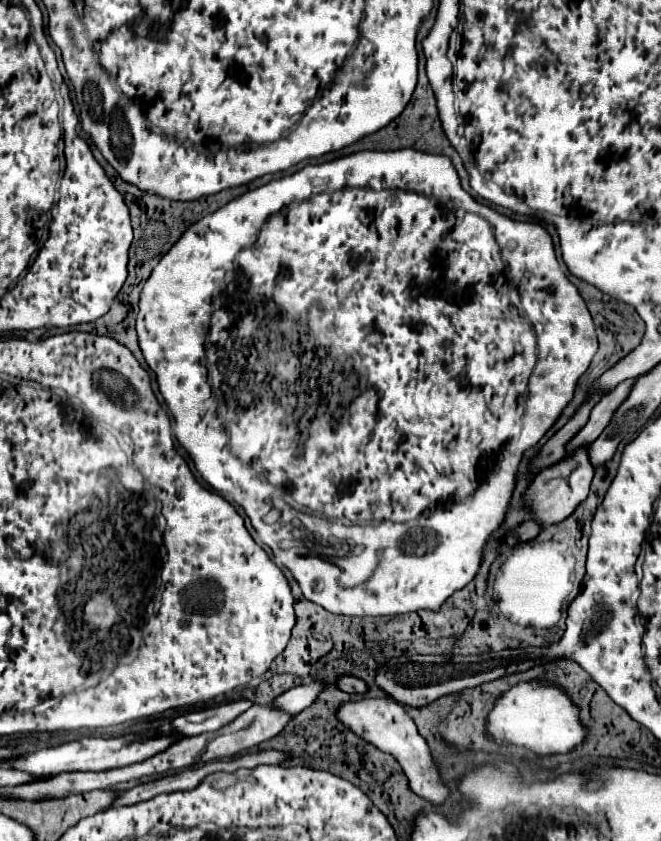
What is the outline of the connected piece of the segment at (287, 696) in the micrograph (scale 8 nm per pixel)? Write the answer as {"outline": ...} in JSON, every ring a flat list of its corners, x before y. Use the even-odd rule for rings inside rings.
{"outline":[[309,682,309,684,303,684,303,686,295,686,283,694,279,694,271,706,273,708,285,708,285,712,301,712,305,710,307,706,311,706,311,702,317,698,317,694,321,692,321,684,319,682]]}

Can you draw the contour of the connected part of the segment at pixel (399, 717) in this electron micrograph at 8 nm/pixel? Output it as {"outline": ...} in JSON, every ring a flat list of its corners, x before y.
{"outline":[[389,698,349,700,337,708,335,716,343,726,347,726,359,738,371,742,373,746,377,746,379,750,383,750,387,754,393,754,395,760,399,760,403,772,409,778,409,786,417,796,425,798,431,804,445,804,445,800,449,796,449,788,441,780,441,772,429,752,425,738,417,732,413,718,407,714,407,710,401,704,397,704]]}

